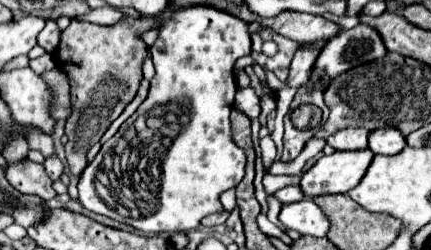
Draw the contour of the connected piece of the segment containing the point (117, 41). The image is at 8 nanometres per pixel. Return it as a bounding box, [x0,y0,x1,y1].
[55,17,159,177]

